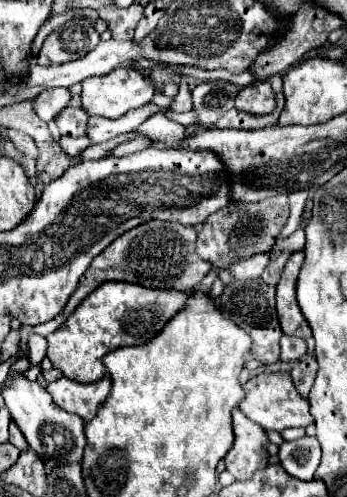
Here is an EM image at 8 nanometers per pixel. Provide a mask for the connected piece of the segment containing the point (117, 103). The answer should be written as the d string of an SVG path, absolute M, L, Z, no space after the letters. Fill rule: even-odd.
M118 67L116 71L104 75L104 77L88 77L82 81L82 107L90 117L108 117L116 119L124 115L130 109L142 107L144 103L150 103L154 97L154 81L146 73L132 71L128 67Z

